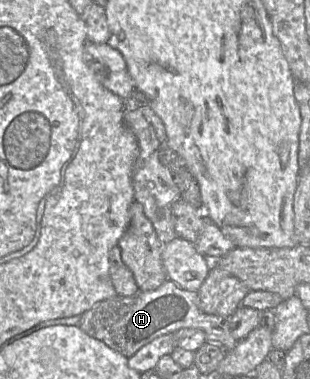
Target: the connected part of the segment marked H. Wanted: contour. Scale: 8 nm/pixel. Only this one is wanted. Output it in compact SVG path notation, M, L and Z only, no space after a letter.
M167 279L161 286L152 291L140 291L129 297L116 295L113 298L97 302L81 315L79 327L89 336L102 341L114 351L126 358L134 355L141 347L155 338L165 334L176 333L182 328L200 329L205 333L207 342L216 343L227 350L238 343L231 336L229 318L203 313L198 307L198 293L181 289L176 283Z

